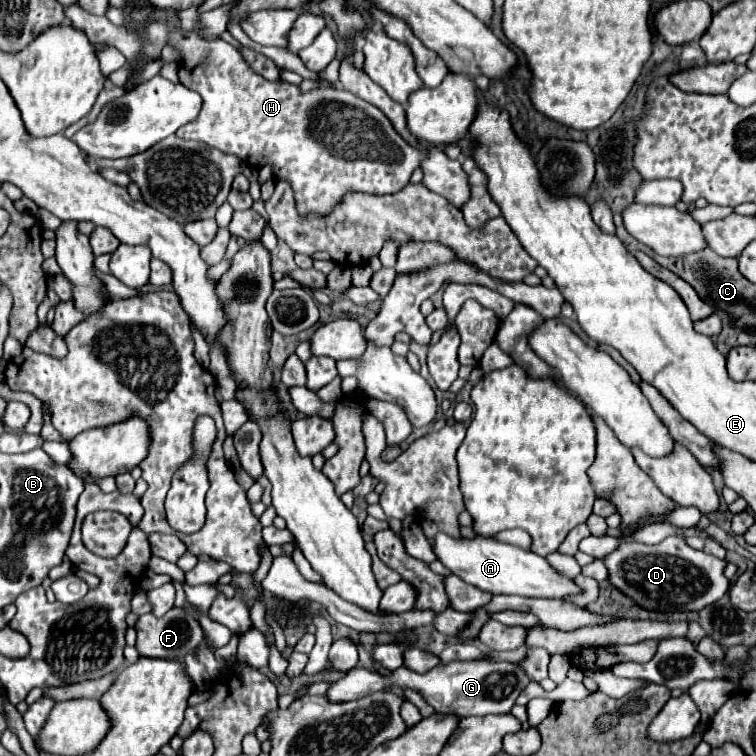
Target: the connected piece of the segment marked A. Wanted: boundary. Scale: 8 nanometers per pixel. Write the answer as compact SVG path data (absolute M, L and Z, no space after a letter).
M437 533L433 543L433 553L437 559L459 579L465 583L479 587L491 595L521 595L521 597L547 597L547 599L563 599L573 593L581 593L581 589L567 577L559 575L545 557L521 549L517 545L509 545L503 541L495 541L493 537L477 535L473 539L467 537L451 537L445 533Z

